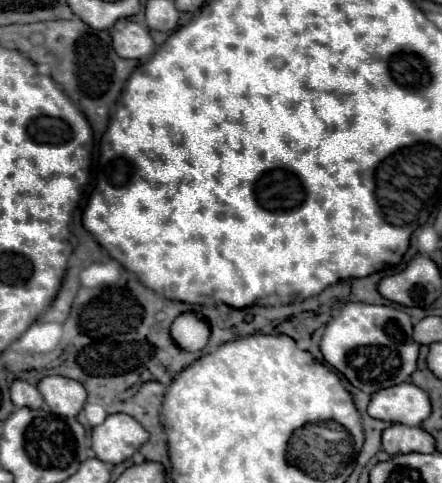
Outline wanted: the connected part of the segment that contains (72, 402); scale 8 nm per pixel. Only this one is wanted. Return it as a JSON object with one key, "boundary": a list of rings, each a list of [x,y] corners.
{"boundary":[[[46,376],[40,380],[38,390],[50,406],[50,410],[61,418],[74,418],[86,402],[84,386],[70,378]]]}

